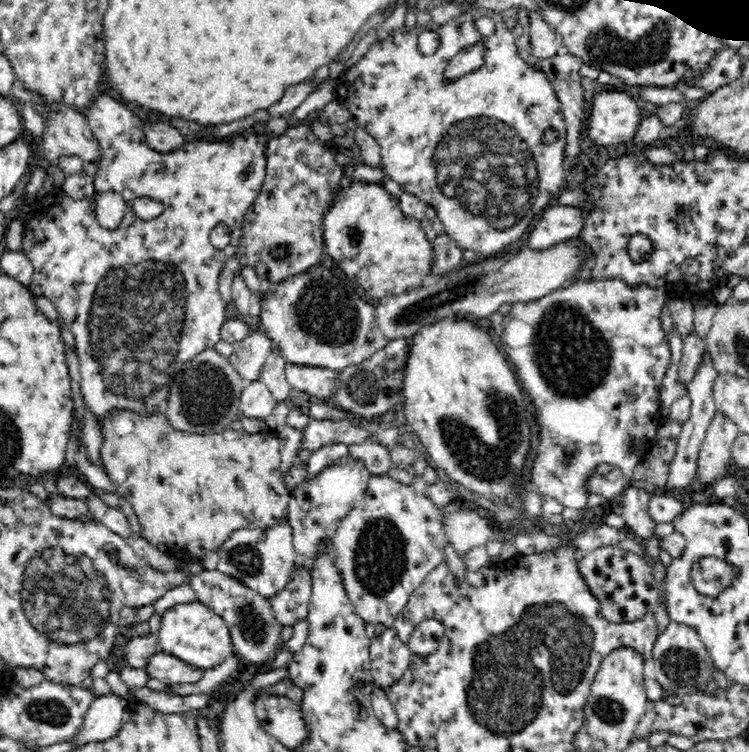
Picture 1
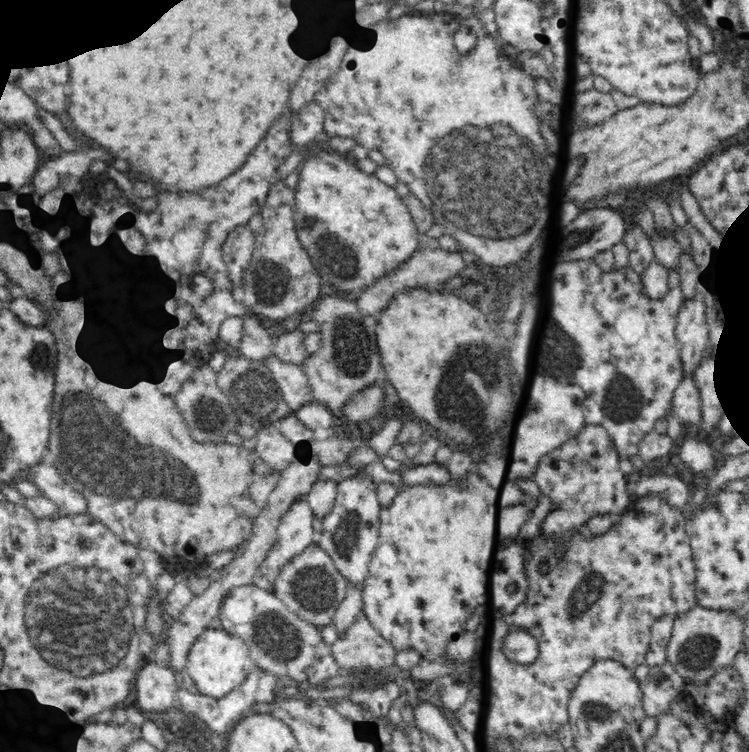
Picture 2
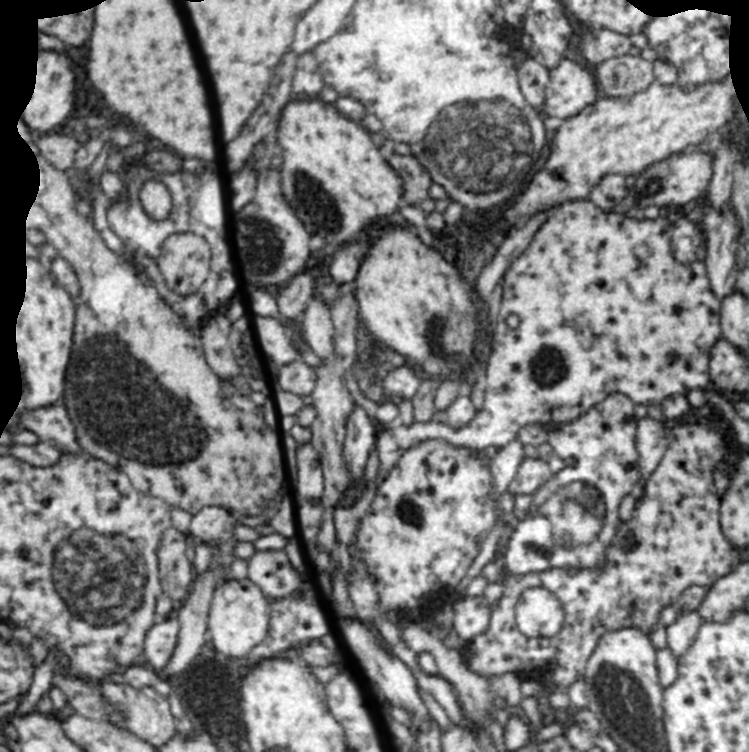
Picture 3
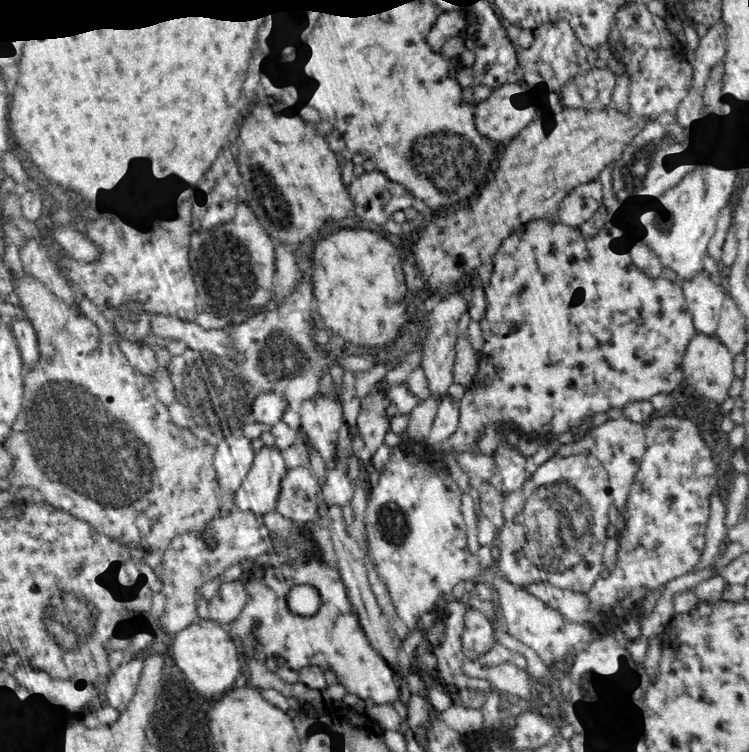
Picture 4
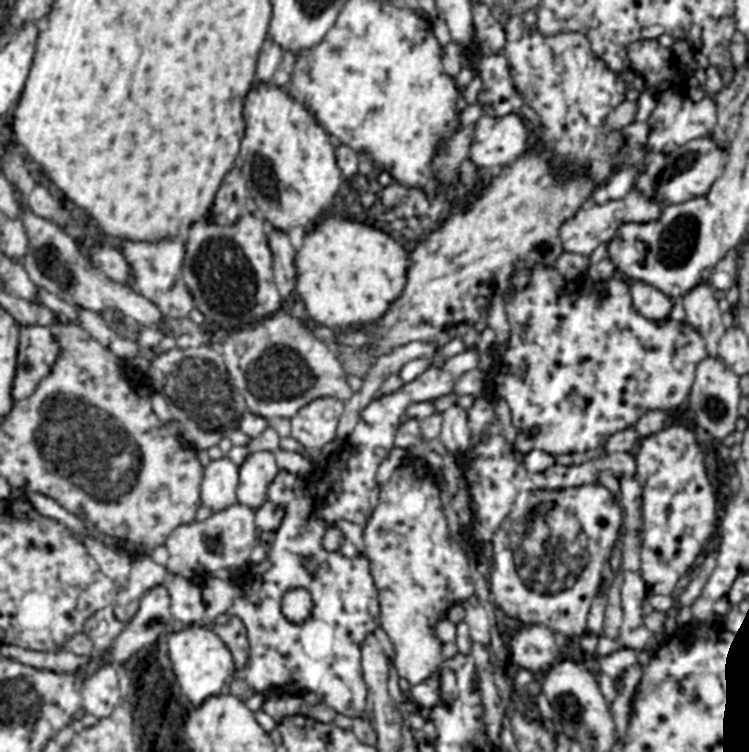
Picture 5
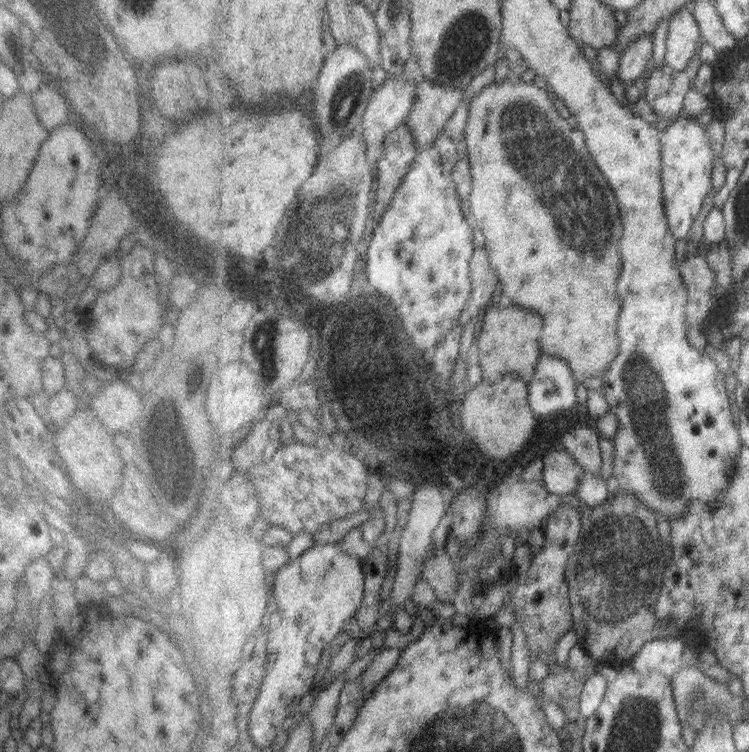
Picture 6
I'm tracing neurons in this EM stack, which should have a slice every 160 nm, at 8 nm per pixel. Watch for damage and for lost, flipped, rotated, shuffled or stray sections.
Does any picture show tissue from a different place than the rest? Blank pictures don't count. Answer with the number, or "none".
6

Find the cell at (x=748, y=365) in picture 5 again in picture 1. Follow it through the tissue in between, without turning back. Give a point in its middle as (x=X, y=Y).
(x=737, y=398)

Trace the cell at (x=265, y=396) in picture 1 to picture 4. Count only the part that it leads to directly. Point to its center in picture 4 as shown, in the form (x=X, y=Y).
(x=234, y=458)

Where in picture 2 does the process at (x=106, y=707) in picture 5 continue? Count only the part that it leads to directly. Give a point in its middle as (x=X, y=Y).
(x=158, y=686)

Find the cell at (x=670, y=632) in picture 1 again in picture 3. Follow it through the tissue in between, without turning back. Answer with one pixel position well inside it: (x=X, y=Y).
(x=728, y=597)

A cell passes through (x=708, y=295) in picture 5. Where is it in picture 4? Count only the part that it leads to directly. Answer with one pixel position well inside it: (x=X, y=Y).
(x=706, y=301)

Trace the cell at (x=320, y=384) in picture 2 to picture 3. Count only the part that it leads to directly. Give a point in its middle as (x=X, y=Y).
(x=334, y=403)

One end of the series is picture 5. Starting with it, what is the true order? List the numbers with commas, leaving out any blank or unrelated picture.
5, 4, 3, 2, 1

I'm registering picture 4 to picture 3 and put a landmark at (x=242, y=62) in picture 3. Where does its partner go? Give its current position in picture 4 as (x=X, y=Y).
(x=212, y=87)

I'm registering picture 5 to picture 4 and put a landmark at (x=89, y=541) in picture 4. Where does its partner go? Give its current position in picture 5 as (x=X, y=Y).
(x=83, y=542)

